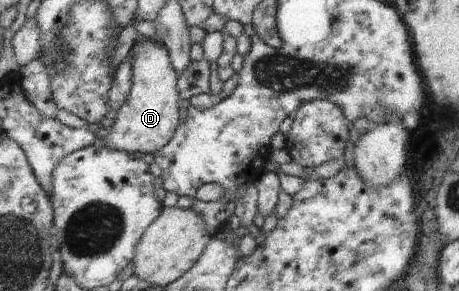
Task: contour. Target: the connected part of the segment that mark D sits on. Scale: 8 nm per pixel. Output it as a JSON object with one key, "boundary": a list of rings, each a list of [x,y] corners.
{"boundary":[[[145,38],[143,41],[136,41],[131,47],[132,51],[132,79],[133,86],[126,105],[114,114],[114,124],[110,127],[104,140],[104,147],[120,149],[128,153],[152,153],[155,154],[175,136],[179,128],[182,114],[178,99],[179,73],[174,67],[170,53],[164,43],[152,41]]]}

